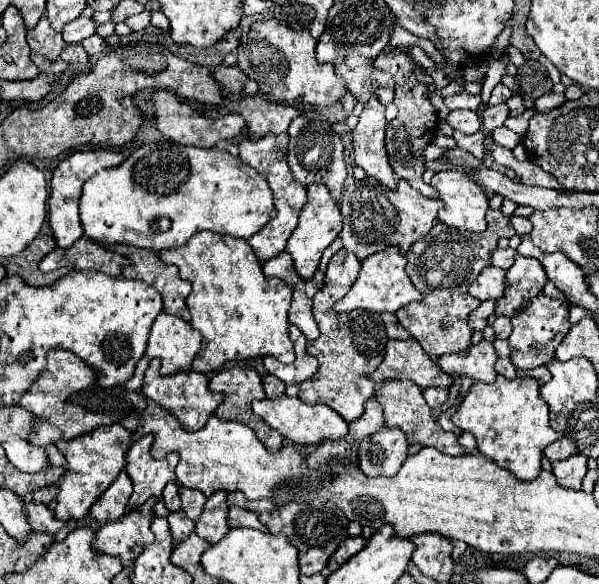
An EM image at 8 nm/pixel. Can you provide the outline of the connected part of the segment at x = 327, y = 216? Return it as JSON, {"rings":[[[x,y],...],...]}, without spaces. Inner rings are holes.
{"rings":[[[310,184],[306,190],[308,190],[308,202],[300,214],[300,222],[298,222],[296,230],[292,232],[292,236],[286,244],[286,252],[292,254],[296,272],[308,280],[310,276],[314,276],[314,272],[318,268],[322,252],[336,240],[336,236],[342,230],[342,212],[340,212],[338,202],[330,196],[330,192],[324,184]]]}

